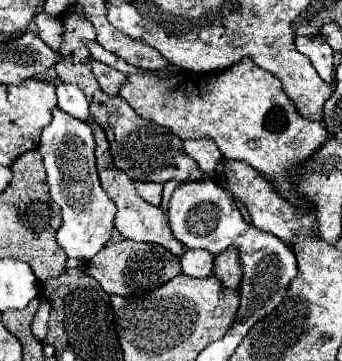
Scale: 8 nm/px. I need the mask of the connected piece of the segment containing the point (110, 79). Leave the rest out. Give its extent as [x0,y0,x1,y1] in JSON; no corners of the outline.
[94,61,124,95]

